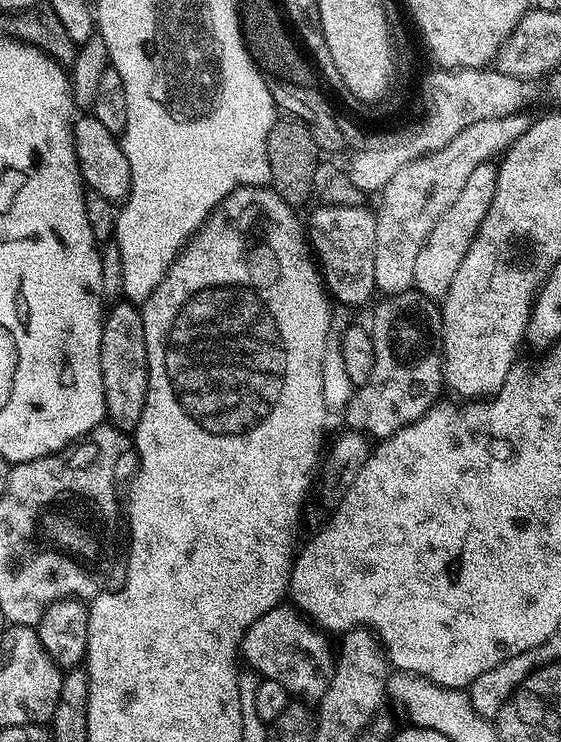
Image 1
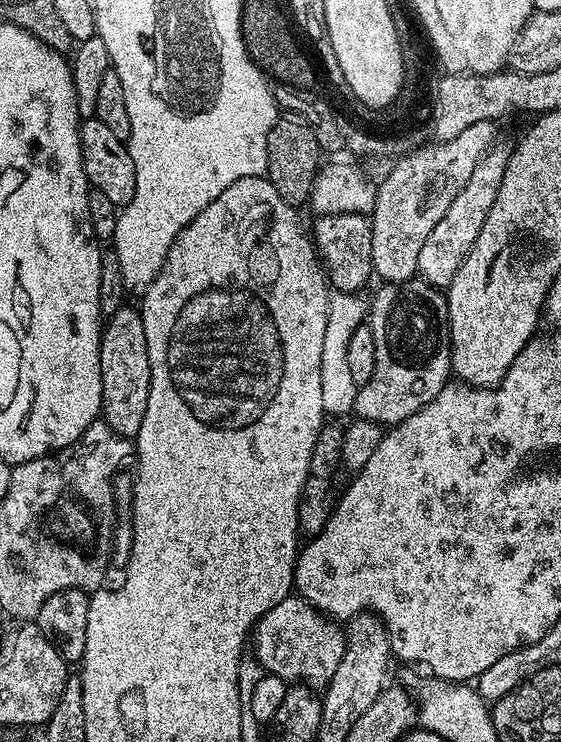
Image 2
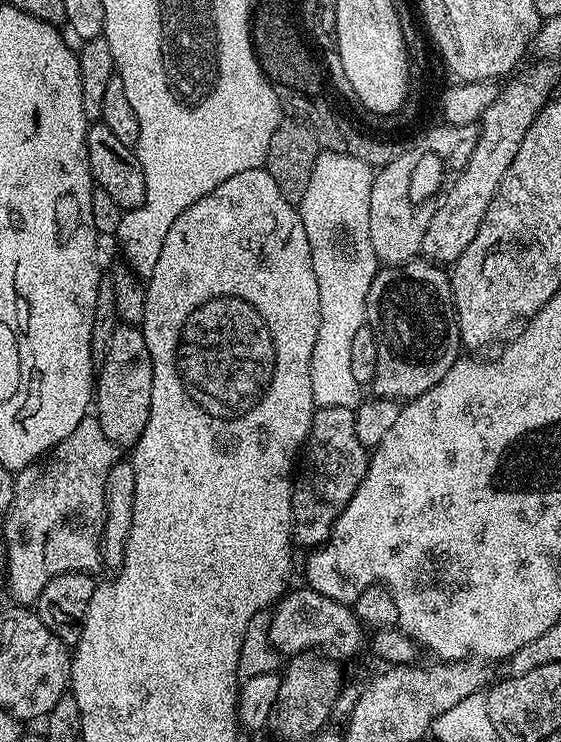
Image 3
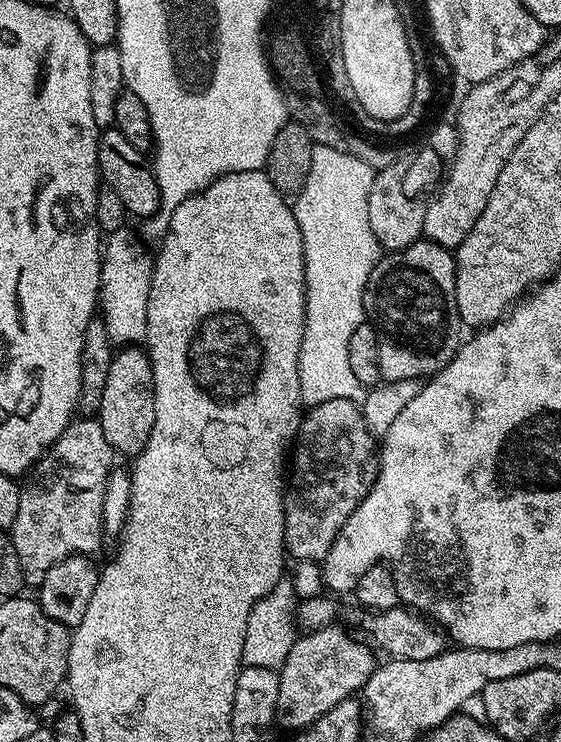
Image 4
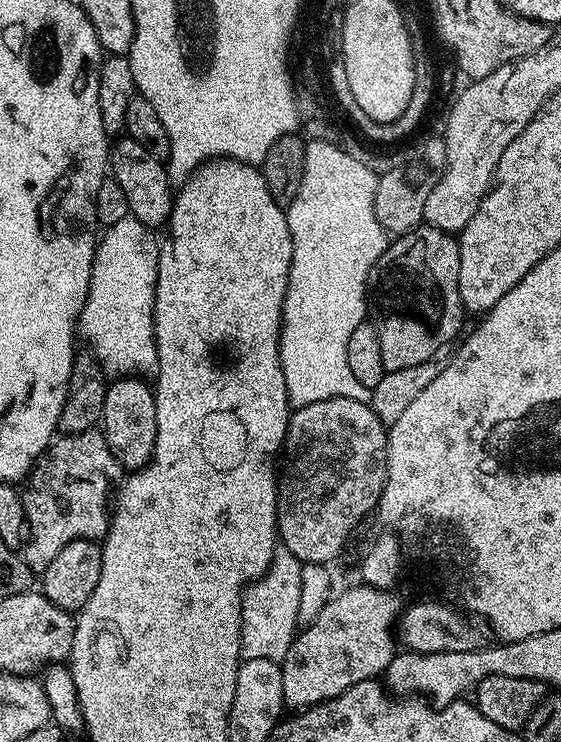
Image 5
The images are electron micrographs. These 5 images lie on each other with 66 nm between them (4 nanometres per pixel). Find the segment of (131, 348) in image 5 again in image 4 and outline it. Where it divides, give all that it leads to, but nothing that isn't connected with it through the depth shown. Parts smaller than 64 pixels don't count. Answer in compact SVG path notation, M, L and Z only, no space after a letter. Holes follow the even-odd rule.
M128 228L111 233L101 259L100 294L98 297L102 315L107 323L108 336L113 343L128 346L144 340L146 305L149 301L153 259L143 244Z

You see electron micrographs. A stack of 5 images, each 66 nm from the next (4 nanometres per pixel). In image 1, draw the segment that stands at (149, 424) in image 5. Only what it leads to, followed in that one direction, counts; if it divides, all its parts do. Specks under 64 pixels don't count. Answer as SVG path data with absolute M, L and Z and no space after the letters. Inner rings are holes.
M115 301L104 315L102 346L103 386L106 394L107 421L116 428L130 432L141 420L148 389L148 359L146 358L145 326L141 309L131 301Z

